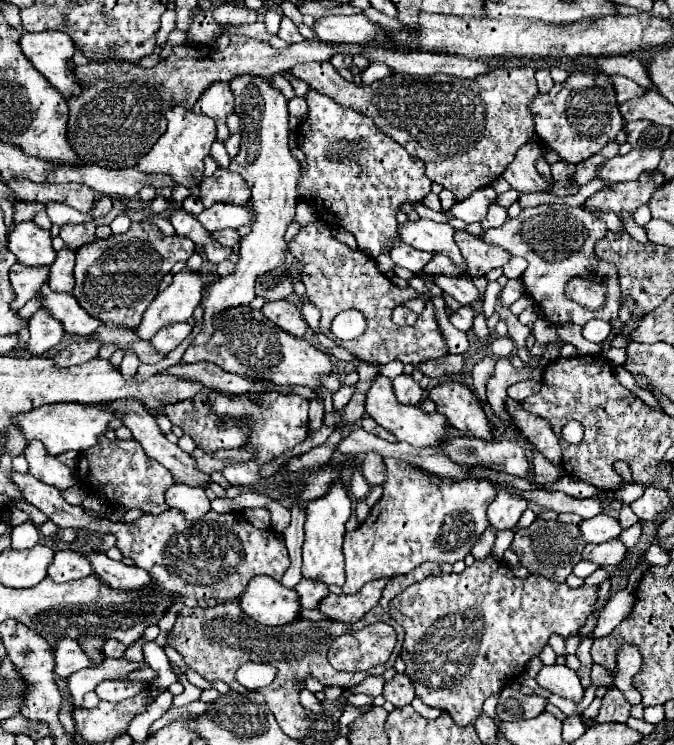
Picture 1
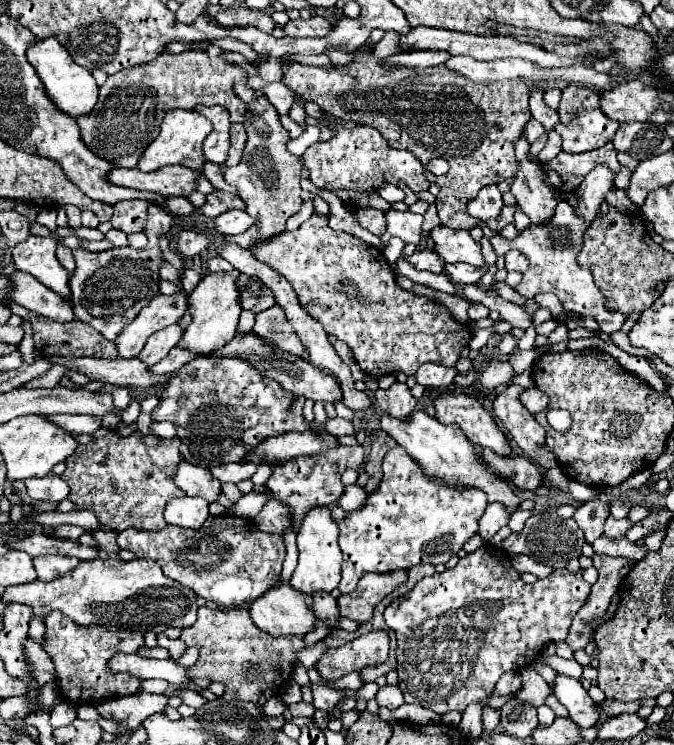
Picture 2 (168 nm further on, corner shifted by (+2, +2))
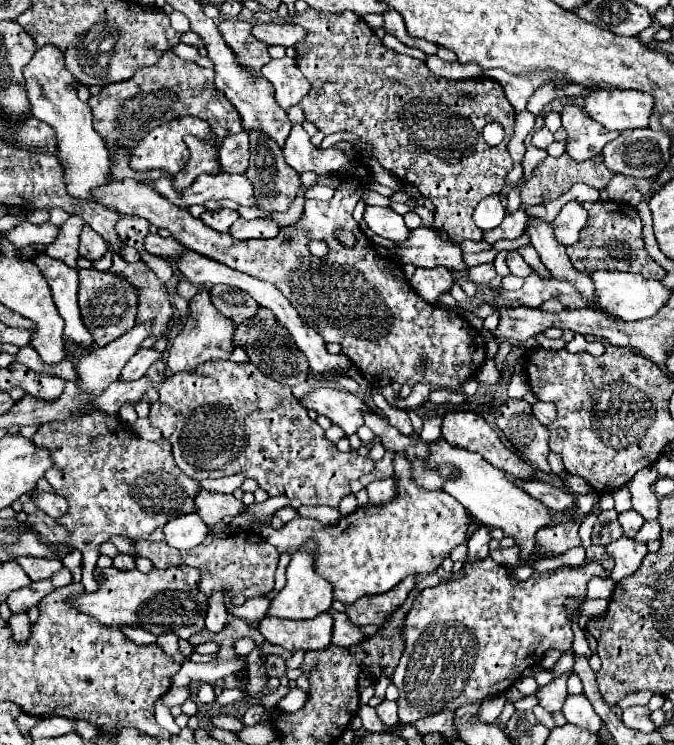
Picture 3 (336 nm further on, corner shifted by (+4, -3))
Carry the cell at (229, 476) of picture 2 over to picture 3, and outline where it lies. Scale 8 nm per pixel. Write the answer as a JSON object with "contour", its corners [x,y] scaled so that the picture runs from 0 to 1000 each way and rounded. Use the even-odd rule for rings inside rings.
{"contour":[[[341,638],[326,643],[306,643],[300,646],[300,654],[315,662],[347,662],[362,646],[362,638]]]}

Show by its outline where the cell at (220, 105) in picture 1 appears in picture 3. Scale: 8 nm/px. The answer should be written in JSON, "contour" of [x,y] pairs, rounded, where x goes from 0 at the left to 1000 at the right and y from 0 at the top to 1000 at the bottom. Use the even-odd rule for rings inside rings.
{"contour":[[[273,184],[273,192],[282,203],[282,213],[276,219],[276,224],[258,238],[258,256],[273,256],[276,251],[282,251],[291,238],[309,232],[309,235],[320,235],[326,232],[326,219],[323,219],[323,208],[318,203],[318,195],[312,189],[297,189],[288,184]]]}

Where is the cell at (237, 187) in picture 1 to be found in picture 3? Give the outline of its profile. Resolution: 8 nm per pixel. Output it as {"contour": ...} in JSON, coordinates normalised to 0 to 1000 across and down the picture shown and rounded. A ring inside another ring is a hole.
{"contour":[[[326,281],[326,283],[306,283],[297,294],[312,305],[320,307],[326,313],[335,313],[341,307],[341,302],[353,294],[356,289],[344,281]]]}

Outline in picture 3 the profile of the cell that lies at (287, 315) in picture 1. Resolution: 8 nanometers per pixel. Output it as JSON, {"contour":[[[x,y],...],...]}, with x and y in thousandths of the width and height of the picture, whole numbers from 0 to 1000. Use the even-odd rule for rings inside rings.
{"contour":[[[383,412],[374,428],[365,428],[362,434],[350,436],[344,460],[347,466],[359,466],[368,477],[368,485],[377,487],[386,498],[392,498],[392,503],[409,509],[412,514],[436,519],[442,514],[451,514],[460,503],[457,482],[451,482],[448,471],[439,466],[439,460],[433,460],[433,452],[427,450],[427,444],[415,439],[415,434],[409,431],[409,423],[404,423],[404,417],[398,417],[395,412]]]}

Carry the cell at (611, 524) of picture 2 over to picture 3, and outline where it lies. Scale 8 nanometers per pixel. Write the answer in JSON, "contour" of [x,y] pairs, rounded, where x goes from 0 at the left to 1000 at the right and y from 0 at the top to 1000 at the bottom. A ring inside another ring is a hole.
{"contour":[[[941,683],[920,689],[917,697],[920,697],[920,705],[923,705],[929,721],[944,721],[944,715],[950,713],[950,707],[955,705],[955,694],[947,686],[941,686]]]}

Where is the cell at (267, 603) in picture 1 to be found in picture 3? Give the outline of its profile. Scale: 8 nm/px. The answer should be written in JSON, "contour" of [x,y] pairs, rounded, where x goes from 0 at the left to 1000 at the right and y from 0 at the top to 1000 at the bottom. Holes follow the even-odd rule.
{"contour":[[[487,823],[457,834],[427,834],[392,828],[383,839],[398,863],[415,866],[424,874],[481,874],[493,858],[493,828]]]}

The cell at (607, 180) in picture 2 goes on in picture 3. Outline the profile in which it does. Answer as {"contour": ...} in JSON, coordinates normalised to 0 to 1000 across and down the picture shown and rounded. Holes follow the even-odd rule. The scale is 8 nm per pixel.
{"contour":[[[846,270],[840,272],[831,286],[825,289],[825,294],[819,297],[822,305],[822,315],[825,323],[831,323],[834,329],[849,329],[858,321],[861,307],[869,302],[872,297],[872,286],[866,283],[866,278],[861,275],[861,270]]]}

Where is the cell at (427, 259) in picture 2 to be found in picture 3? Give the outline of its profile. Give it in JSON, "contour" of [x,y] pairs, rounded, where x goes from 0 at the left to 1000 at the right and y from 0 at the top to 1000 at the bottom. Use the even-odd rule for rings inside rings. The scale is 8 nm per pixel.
{"contour":[[[644,358],[644,361],[617,361],[608,380],[626,401],[644,409],[650,407],[653,396],[668,391],[668,385],[674,383],[674,374],[665,361]]]}

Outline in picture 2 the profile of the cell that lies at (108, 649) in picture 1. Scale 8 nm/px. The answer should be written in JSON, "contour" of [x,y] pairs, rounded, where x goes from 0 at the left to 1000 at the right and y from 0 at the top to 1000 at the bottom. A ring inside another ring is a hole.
{"contour":[[[231,867],[231,870],[227,871],[211,868],[206,871],[205,878],[215,883],[228,883],[228,885],[248,885],[252,882],[251,874],[243,872],[243,870],[237,870],[237,867]]]}

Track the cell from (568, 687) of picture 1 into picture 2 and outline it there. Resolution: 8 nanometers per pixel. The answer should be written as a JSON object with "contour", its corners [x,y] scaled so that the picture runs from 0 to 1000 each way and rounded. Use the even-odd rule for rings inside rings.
{"contour":[[[825,905],[822,932],[843,950],[846,966],[855,969],[861,977],[872,977],[887,969],[890,958],[878,953],[878,940],[872,929],[866,926],[866,921],[861,918],[861,913],[837,907],[837,905]]]}

